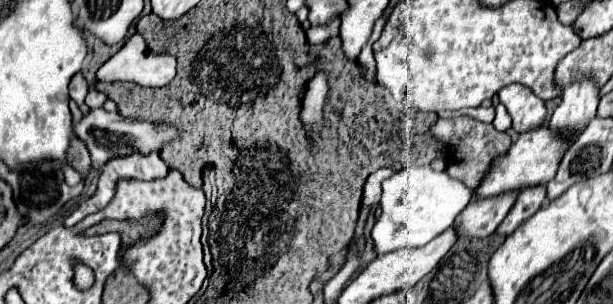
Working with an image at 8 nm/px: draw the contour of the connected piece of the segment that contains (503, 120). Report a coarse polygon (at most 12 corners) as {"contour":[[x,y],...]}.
{"contour":[[497,104],[493,126],[501,132],[511,128],[509,112]]}

